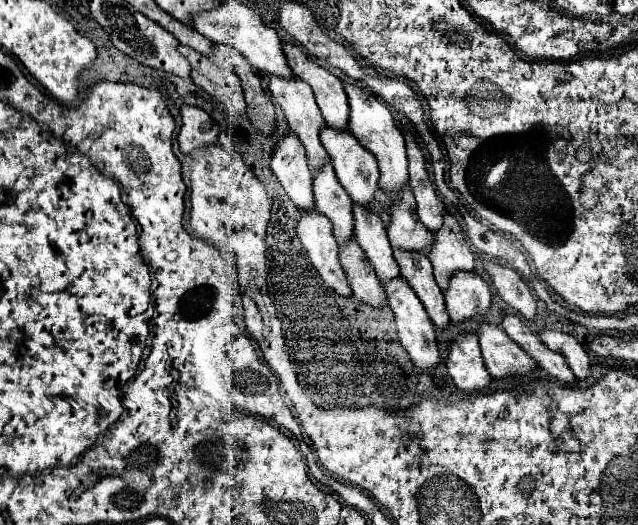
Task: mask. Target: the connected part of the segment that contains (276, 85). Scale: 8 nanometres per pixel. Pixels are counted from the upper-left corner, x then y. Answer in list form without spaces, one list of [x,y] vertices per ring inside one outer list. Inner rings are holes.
[[[269,75],[269,93],[273,97],[275,103],[281,105],[283,113],[285,113],[285,119],[289,123],[289,129],[301,139],[305,151],[307,151],[307,159],[309,159],[309,167],[311,169],[319,169],[323,165],[323,161],[329,161],[329,155],[327,151],[323,149],[321,141],[319,141],[319,129],[325,125],[321,113],[319,113],[319,107],[315,105],[315,97],[311,93],[311,87],[305,83],[305,81],[299,81],[299,79],[283,79],[283,77],[271,77]]]

